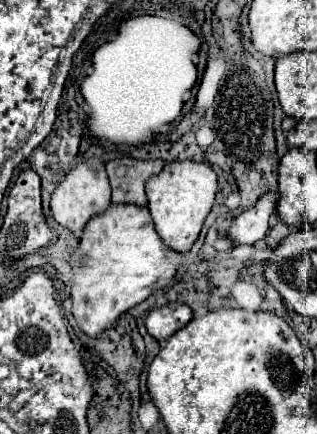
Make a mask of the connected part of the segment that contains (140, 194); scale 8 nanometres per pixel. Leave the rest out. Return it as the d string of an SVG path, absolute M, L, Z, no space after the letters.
M128 156L114 158L106 162L110 186L112 186L112 202L134 202L146 206L144 184L150 176L158 174L164 166L164 160L134 160Z

